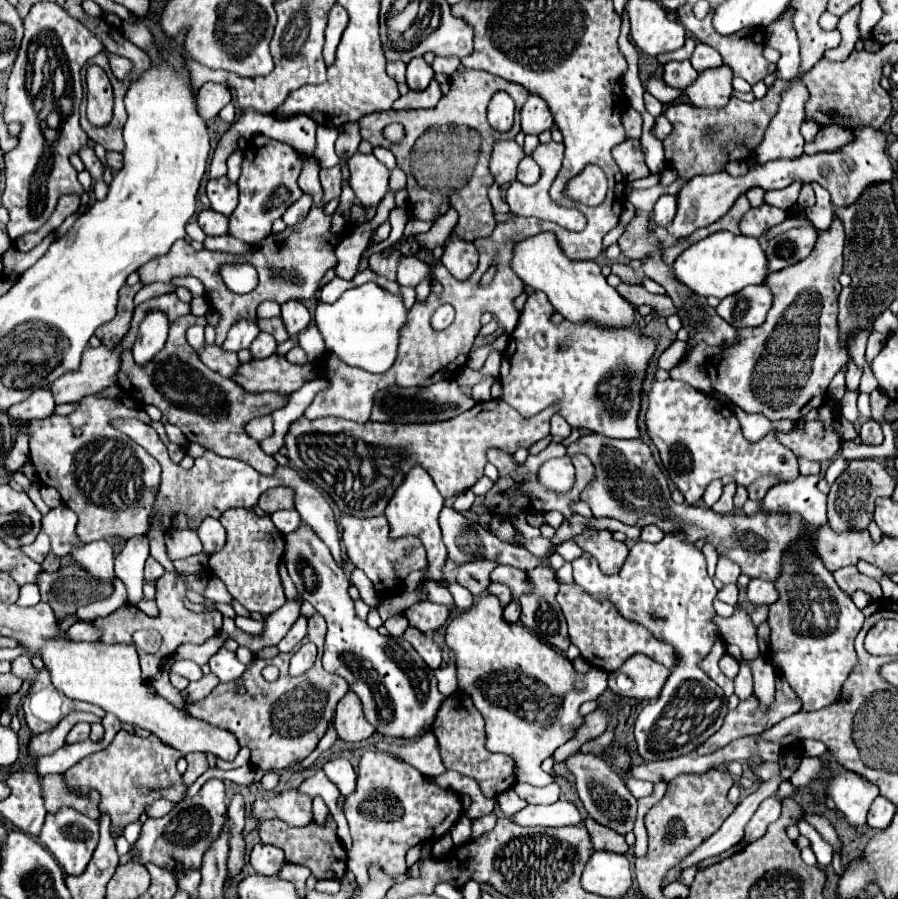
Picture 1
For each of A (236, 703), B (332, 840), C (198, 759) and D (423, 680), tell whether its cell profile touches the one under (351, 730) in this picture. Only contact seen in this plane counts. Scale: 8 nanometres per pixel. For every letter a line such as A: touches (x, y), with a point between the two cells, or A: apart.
A: touches (337, 704)
B: apart
C: apart
D: touches (363, 710)

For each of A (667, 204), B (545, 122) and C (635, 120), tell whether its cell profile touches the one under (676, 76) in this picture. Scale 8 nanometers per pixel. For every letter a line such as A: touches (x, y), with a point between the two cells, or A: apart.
A: apart
B: apart
C: apart

